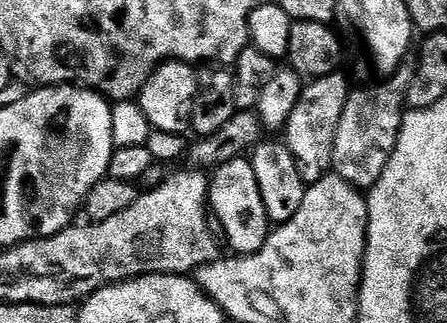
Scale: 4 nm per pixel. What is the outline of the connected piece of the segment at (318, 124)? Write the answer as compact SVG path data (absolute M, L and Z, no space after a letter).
M343 72L308 81L303 87L301 100L297 100L297 108L293 108L293 116L289 116L285 127L285 141L289 152L293 152L293 160L297 160L301 180L308 184L332 173L333 140L337 136L337 124L341 124L341 112L345 112L345 100L352 89L352 83L347 83Z

